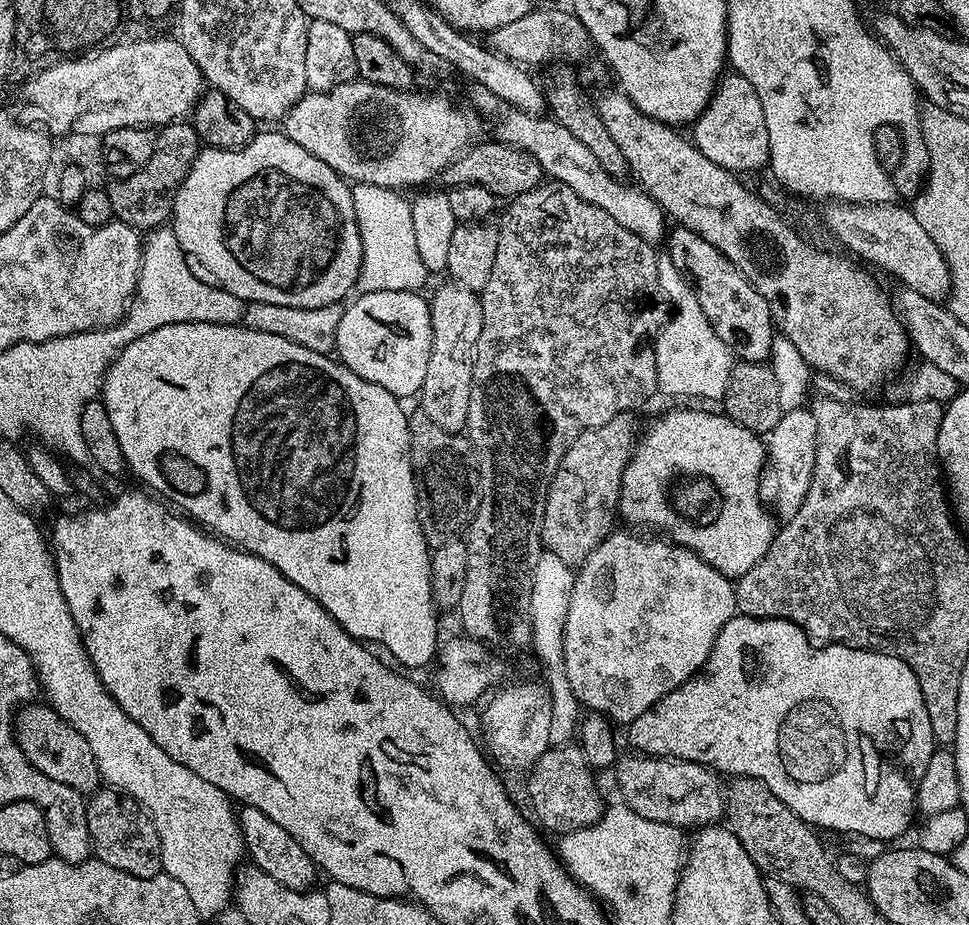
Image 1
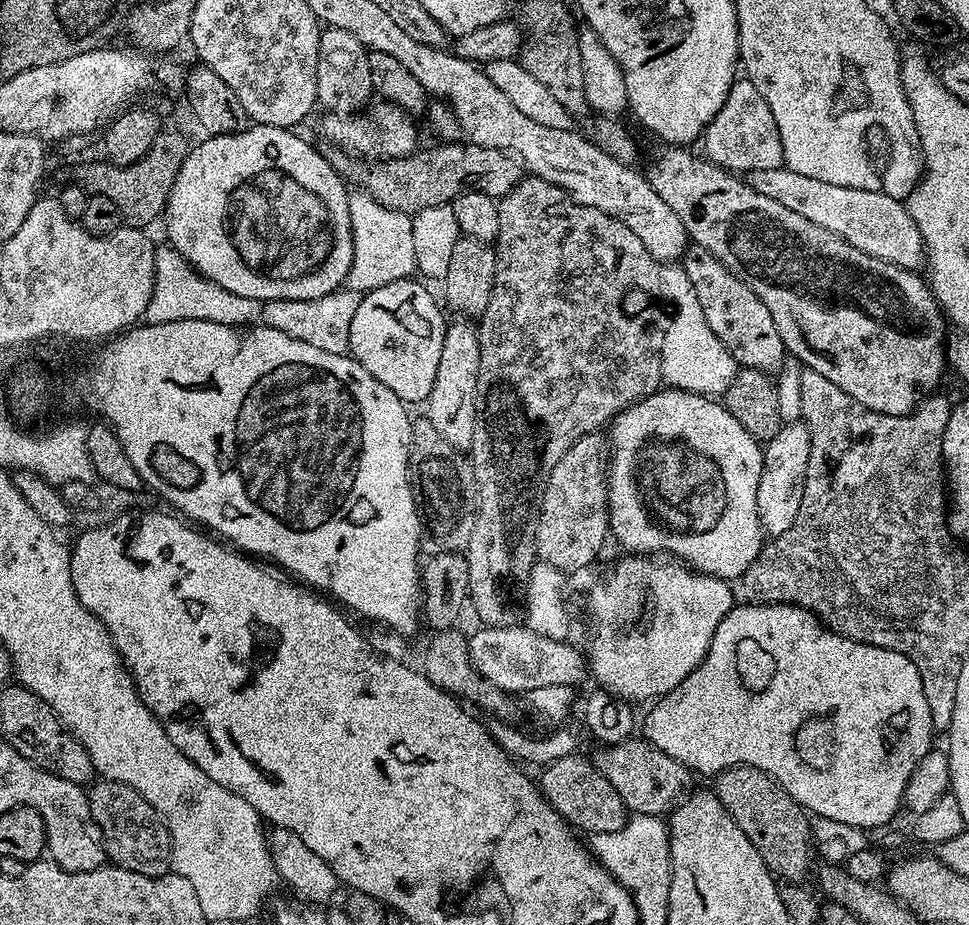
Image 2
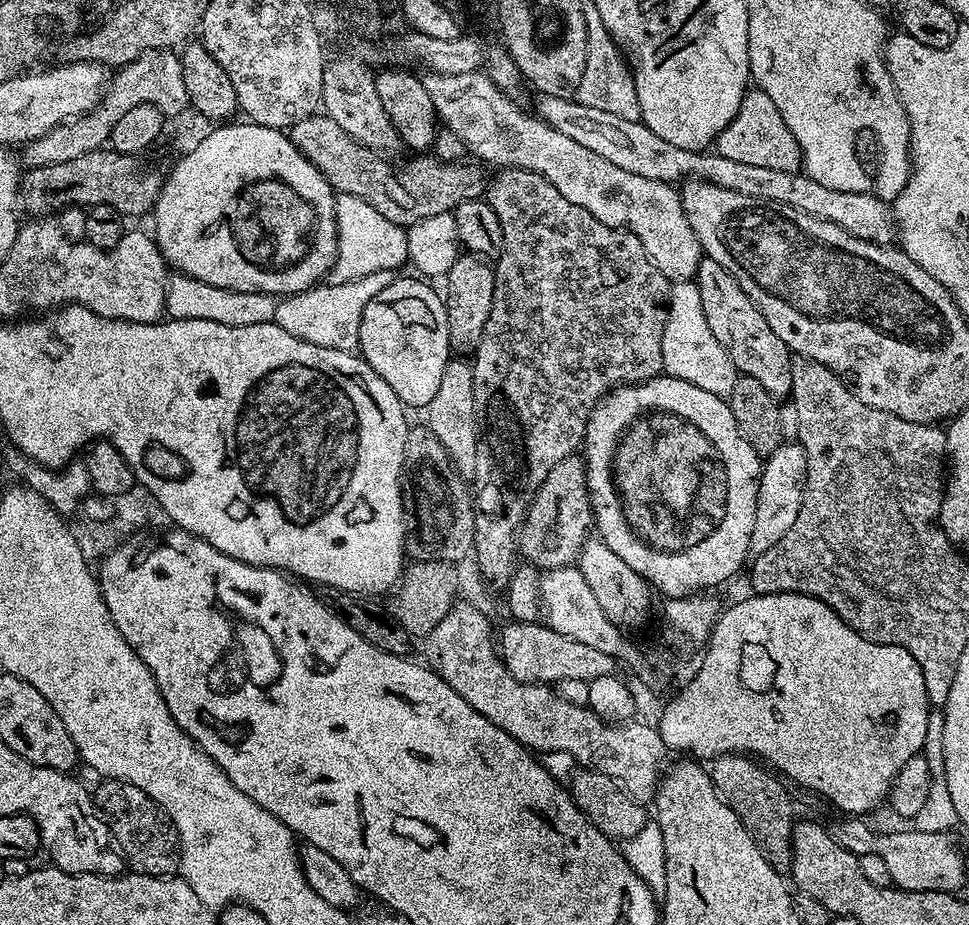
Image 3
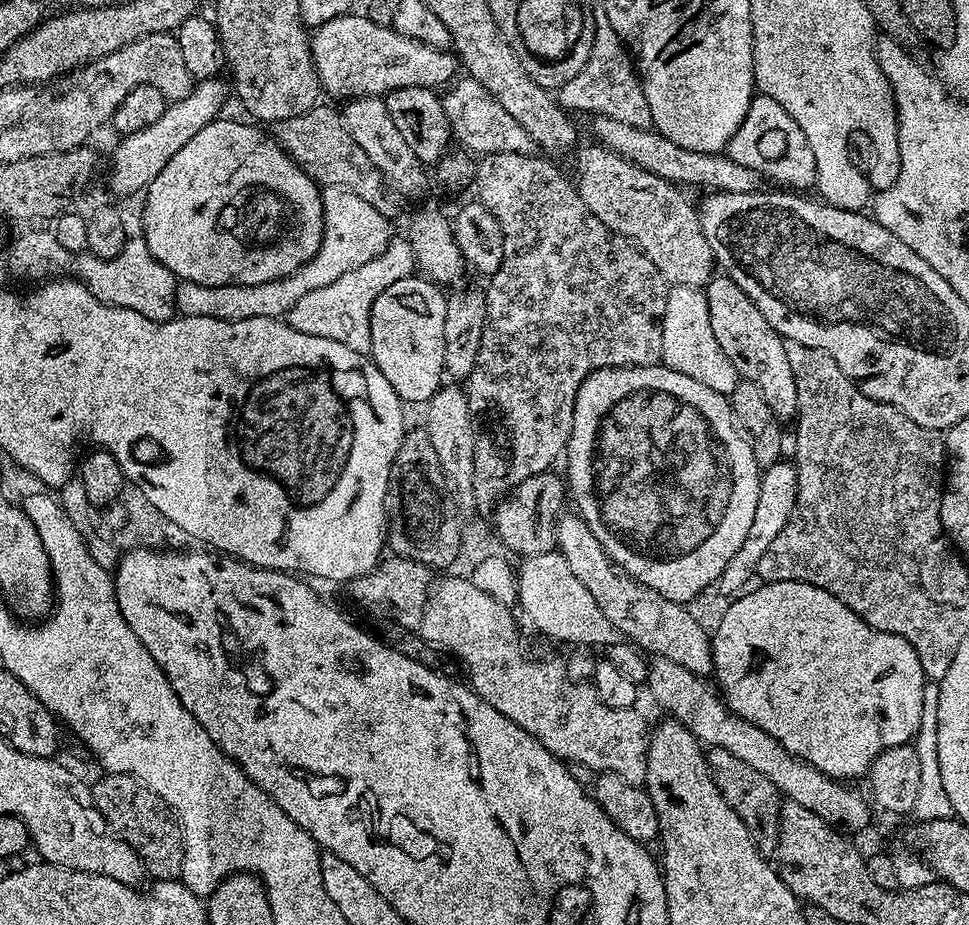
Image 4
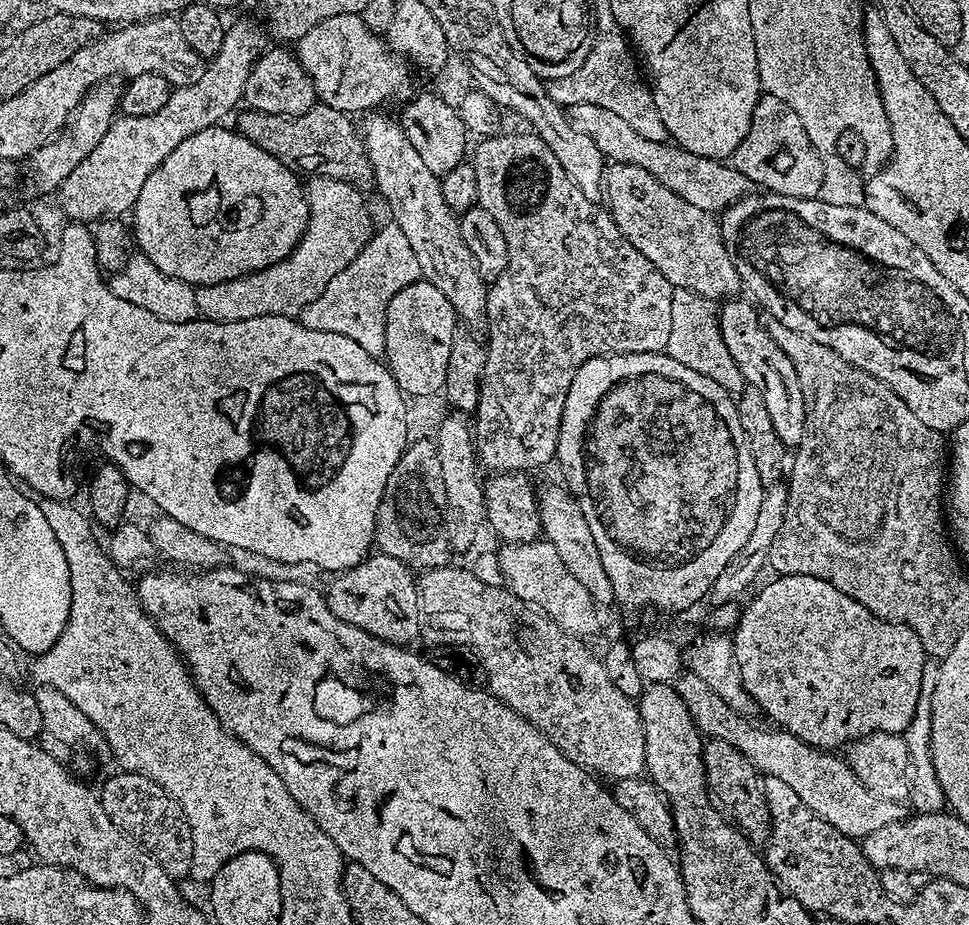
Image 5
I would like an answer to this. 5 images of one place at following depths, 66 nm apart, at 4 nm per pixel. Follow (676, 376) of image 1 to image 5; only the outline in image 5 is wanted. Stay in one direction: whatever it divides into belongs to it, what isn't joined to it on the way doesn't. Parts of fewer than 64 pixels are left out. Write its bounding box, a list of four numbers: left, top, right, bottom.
[666,288,746,394]

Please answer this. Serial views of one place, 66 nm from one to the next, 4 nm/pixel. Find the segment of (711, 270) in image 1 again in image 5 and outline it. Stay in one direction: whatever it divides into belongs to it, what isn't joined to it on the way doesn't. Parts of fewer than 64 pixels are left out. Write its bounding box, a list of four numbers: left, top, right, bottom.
[719,299,806,450]

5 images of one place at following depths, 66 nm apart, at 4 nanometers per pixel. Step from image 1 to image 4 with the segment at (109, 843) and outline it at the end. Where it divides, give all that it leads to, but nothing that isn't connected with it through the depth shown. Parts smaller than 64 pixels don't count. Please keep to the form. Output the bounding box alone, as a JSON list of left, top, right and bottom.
[91,774,184,880]

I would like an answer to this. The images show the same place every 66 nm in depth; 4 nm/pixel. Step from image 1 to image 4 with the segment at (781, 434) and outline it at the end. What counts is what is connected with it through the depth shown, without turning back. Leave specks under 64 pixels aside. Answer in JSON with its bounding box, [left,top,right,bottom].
[718,462,798,598]

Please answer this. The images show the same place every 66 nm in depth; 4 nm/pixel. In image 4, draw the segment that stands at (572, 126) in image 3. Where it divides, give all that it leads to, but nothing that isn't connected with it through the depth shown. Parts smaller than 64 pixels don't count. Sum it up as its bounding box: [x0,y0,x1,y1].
[590,116,761,194]

